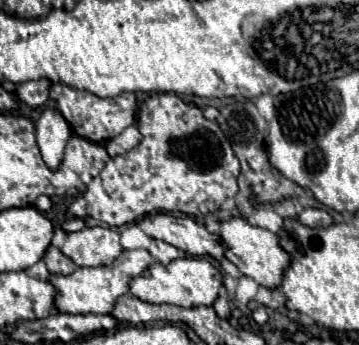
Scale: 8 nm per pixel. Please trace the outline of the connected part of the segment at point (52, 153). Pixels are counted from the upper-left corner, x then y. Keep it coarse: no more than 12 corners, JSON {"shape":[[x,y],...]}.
{"shape":[[57,108],[37,122],[37,146],[49,168],[57,168],[71,136]]}

